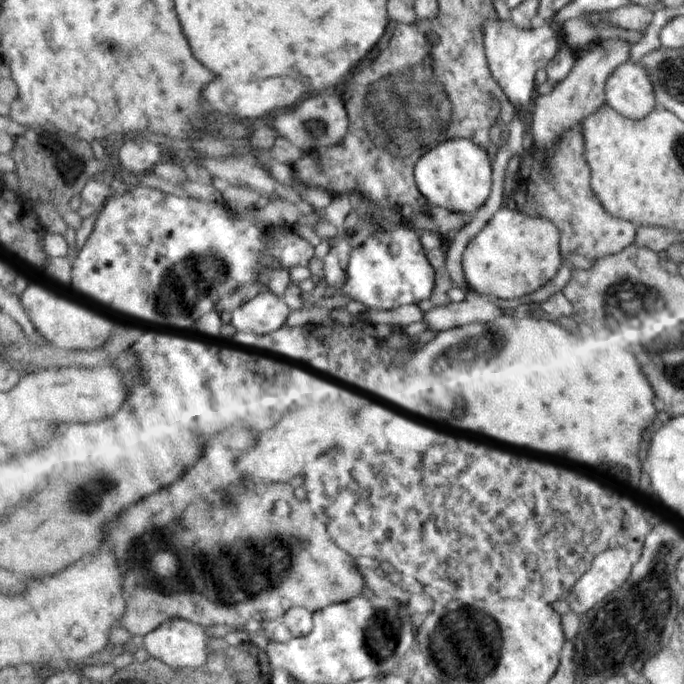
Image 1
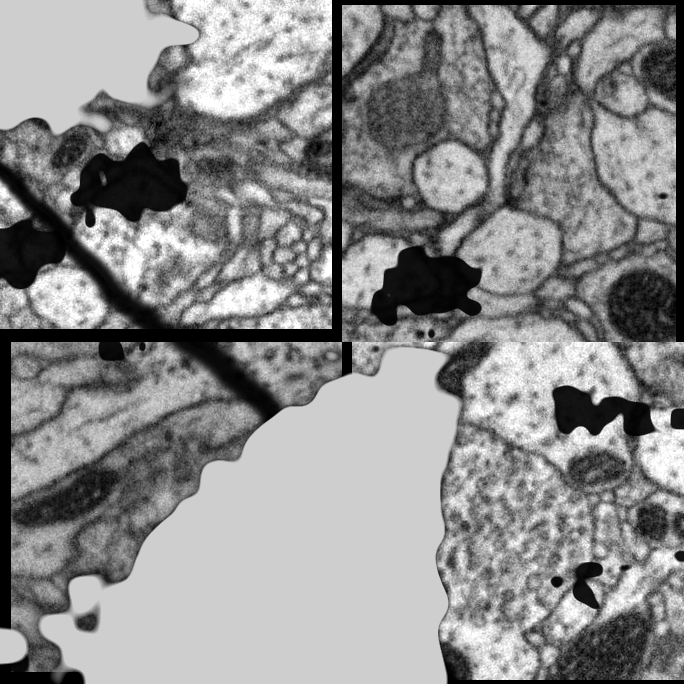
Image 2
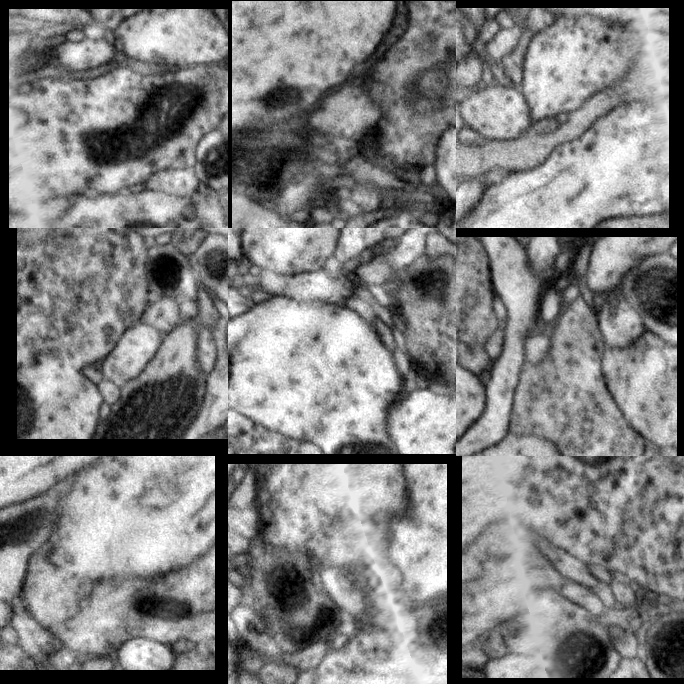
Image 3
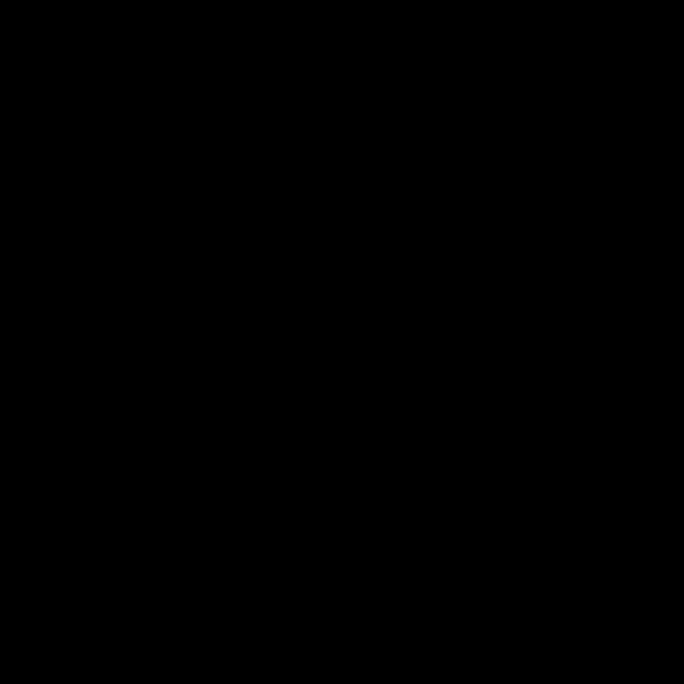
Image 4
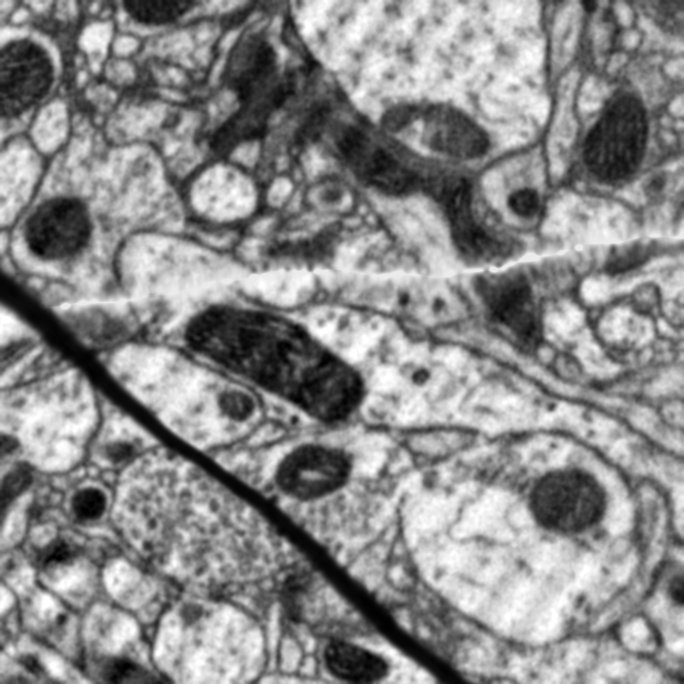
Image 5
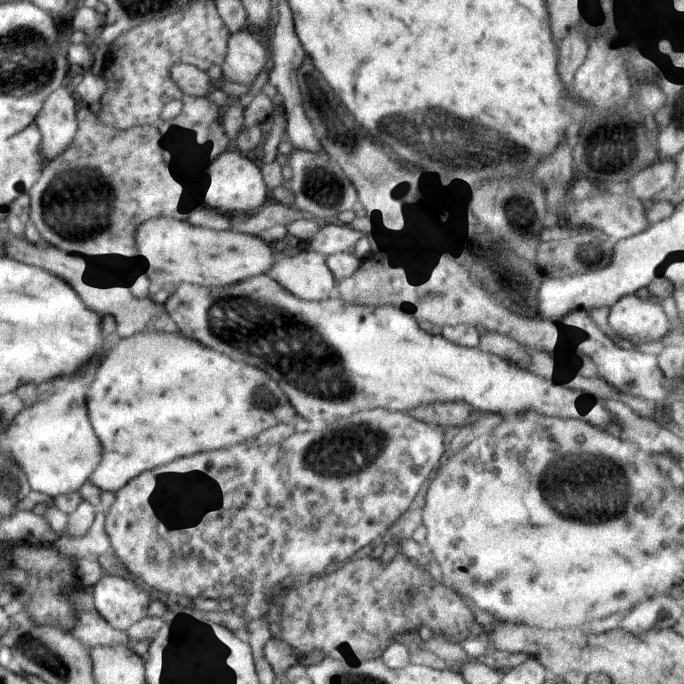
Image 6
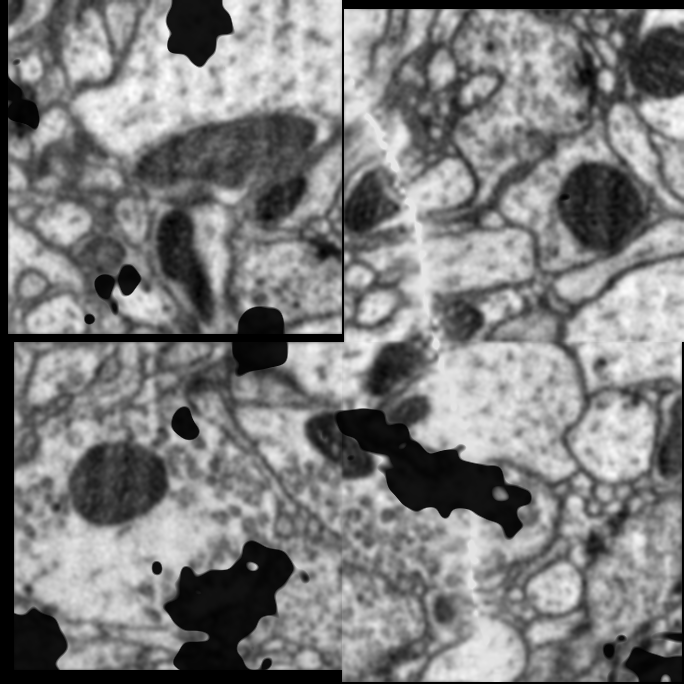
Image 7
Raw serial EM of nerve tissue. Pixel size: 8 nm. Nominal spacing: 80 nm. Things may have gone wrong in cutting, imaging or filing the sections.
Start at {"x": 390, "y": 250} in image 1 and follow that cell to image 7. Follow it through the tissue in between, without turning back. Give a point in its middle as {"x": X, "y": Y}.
{"x": 376, "y": 305}

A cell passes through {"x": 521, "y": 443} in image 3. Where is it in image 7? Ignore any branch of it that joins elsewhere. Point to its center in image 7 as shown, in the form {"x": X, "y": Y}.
{"x": 482, "y": 261}

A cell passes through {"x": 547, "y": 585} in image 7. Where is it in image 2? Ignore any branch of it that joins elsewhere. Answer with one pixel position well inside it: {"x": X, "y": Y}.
{"x": 578, "y": 610}

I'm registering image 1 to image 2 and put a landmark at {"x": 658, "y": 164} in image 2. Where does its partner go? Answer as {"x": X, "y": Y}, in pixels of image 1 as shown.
{"x": 656, "y": 168}

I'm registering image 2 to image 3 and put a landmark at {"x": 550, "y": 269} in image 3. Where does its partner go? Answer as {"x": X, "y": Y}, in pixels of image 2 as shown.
{"x": 547, "y": 48}

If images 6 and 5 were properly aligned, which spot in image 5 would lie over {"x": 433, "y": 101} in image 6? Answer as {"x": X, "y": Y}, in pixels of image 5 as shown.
{"x": 439, "y": 104}

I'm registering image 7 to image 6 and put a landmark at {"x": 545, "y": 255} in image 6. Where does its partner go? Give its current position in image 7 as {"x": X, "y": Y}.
{"x": 148, "y": 256}

